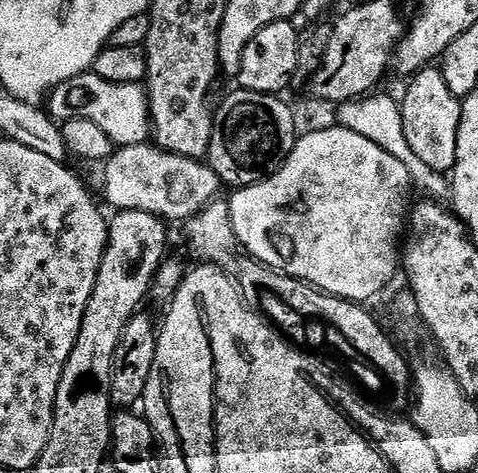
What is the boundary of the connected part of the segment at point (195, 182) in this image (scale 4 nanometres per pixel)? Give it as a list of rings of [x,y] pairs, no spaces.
[[[154,142],[116,147],[110,158],[102,161],[101,168],[102,199],[107,199],[112,209],[120,212],[148,212],[162,216],[167,222],[188,222],[221,196],[221,181],[210,163],[166,152]]]

